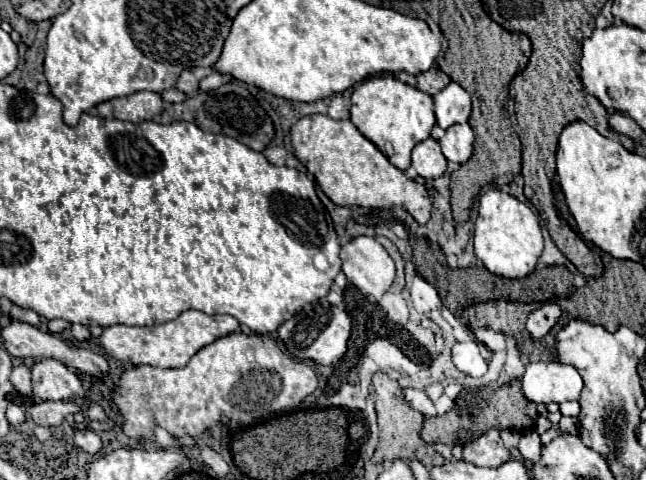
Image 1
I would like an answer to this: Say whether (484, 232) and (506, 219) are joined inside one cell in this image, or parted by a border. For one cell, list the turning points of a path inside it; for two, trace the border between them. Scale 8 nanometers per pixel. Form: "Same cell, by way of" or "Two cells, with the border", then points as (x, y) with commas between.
Same cell, by way of (496, 234)

